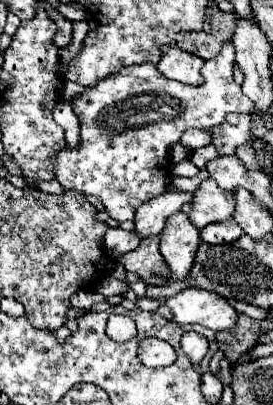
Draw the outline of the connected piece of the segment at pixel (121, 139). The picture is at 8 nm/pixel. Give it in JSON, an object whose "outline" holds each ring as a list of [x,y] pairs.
{"outline":[[[228,41],[222,45],[222,51],[207,60],[201,69],[204,85],[192,87],[182,85],[180,81],[170,81],[160,71],[150,65],[130,65],[118,71],[118,75],[110,75],[102,79],[98,85],[86,89],[84,93],[74,97],[74,113],[80,117],[80,137],[82,145],[78,149],[62,149],[58,151],[52,165],[56,167],[56,179],[64,189],[74,189],[84,195],[94,195],[98,201],[102,201],[104,211],[116,219],[116,221],[128,221],[134,219],[134,211],[164,193],[170,157],[168,151],[174,143],[180,141],[182,133],[190,127],[208,129],[224,121],[228,113],[250,113],[254,109],[254,103],[242,93],[240,85],[232,79],[232,65],[234,65],[234,45]]]}

